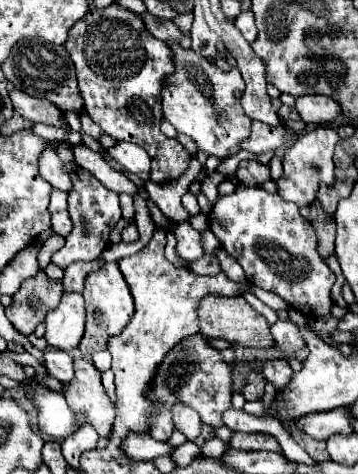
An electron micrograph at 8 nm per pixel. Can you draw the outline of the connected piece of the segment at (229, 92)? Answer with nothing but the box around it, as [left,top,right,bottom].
[161,43,251,161]

